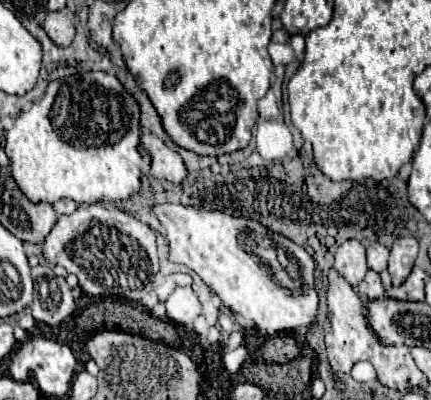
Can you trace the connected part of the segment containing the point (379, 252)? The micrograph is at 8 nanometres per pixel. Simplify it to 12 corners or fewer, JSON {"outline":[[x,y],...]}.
{"outline":[[373,243],[367,247],[369,269],[387,269],[389,249]]}

